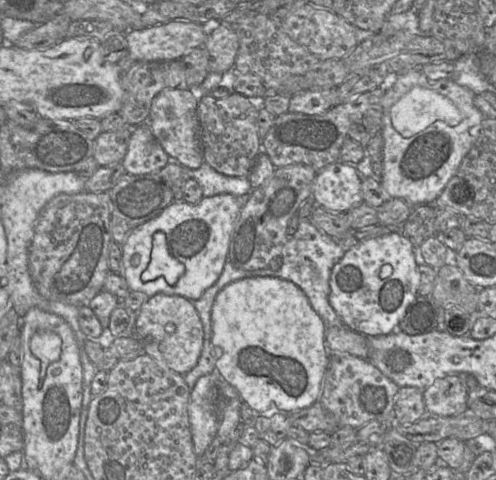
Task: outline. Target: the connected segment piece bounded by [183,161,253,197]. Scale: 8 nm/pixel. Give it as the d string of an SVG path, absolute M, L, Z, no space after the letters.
M205 161L196 169L183 167L183 172L188 179L193 178L200 184L204 197L218 194L232 194L240 197L249 195L253 190L248 177L234 177L221 174Z

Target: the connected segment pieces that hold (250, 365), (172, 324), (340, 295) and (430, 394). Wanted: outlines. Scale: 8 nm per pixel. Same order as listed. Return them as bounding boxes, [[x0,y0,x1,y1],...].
[[211,276,329,416],[135,293,203,375],[329,232,420,337],[423,376,468,417]]

